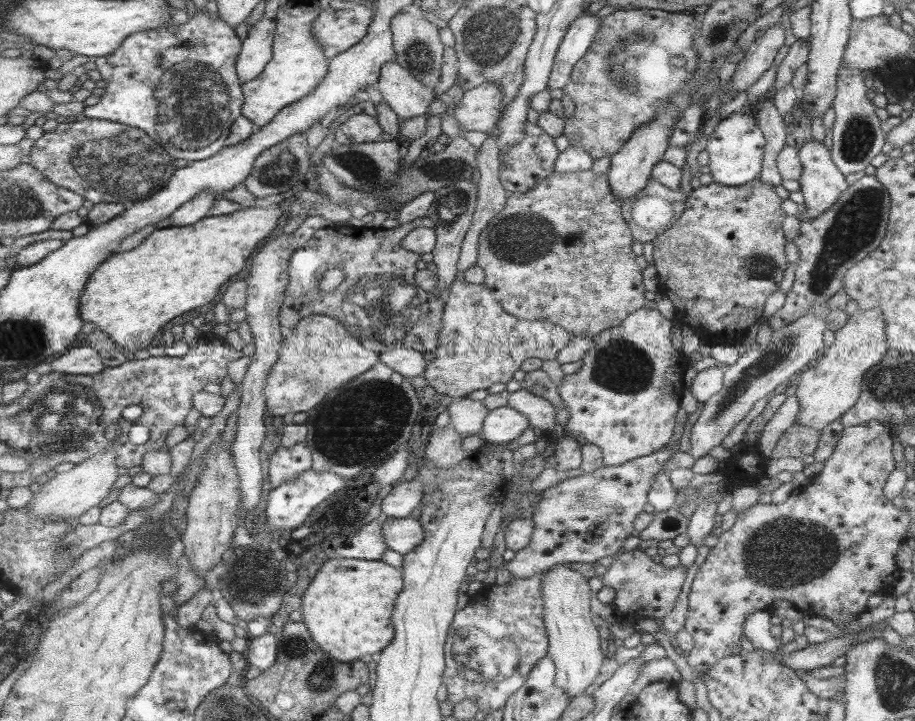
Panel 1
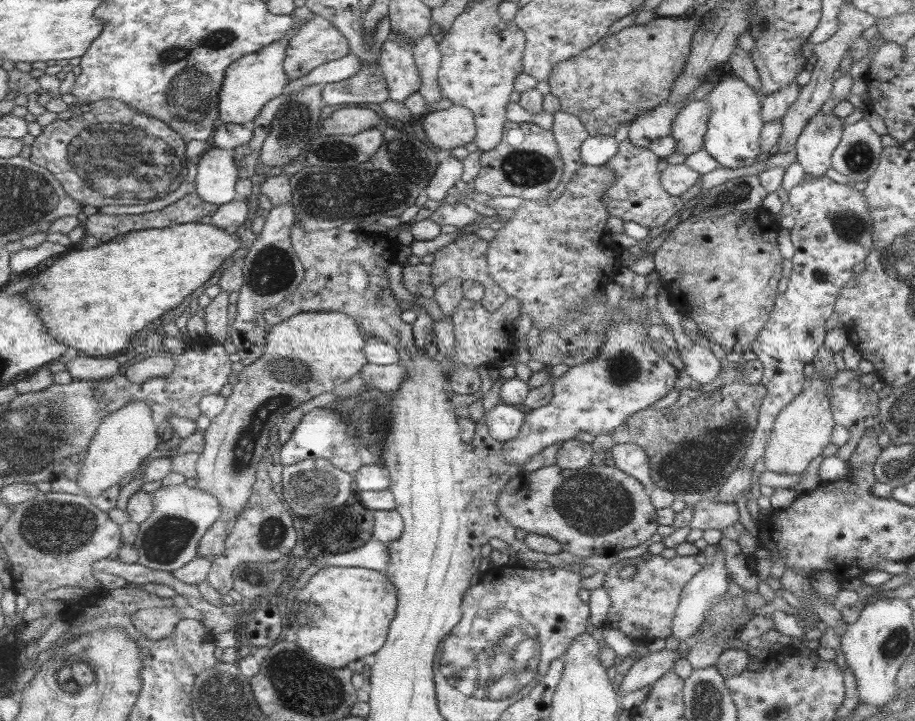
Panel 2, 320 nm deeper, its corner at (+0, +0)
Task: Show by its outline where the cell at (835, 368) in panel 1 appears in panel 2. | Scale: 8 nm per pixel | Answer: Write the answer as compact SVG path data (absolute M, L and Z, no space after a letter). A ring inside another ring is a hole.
M813 374L800 394L777 415L772 426L768 447L765 447L761 458L768 471L775 473L778 477L801 475L814 458L821 457L821 452L829 448L832 428L835 426L832 419L831 400L828 400L830 380L830 377Z

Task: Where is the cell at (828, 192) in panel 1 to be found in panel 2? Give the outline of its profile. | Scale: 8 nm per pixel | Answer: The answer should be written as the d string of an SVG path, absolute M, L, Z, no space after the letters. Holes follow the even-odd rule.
M816 112L805 123L796 140L796 162L809 176L825 175L831 166L831 153L837 147L843 132L841 118L831 113Z

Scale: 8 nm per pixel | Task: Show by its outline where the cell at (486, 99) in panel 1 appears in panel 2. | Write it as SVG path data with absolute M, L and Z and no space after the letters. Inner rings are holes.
M453 104L448 109L427 112L419 118L426 138L436 150L450 151L474 142L477 125L473 112Z

